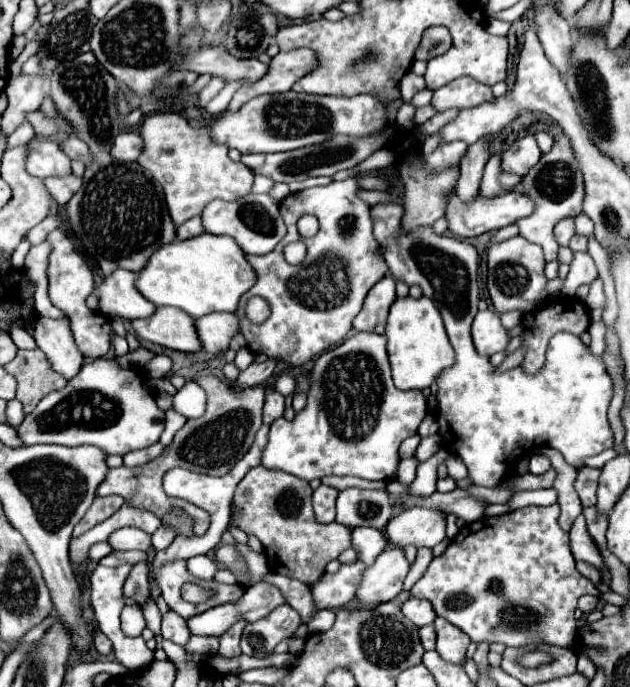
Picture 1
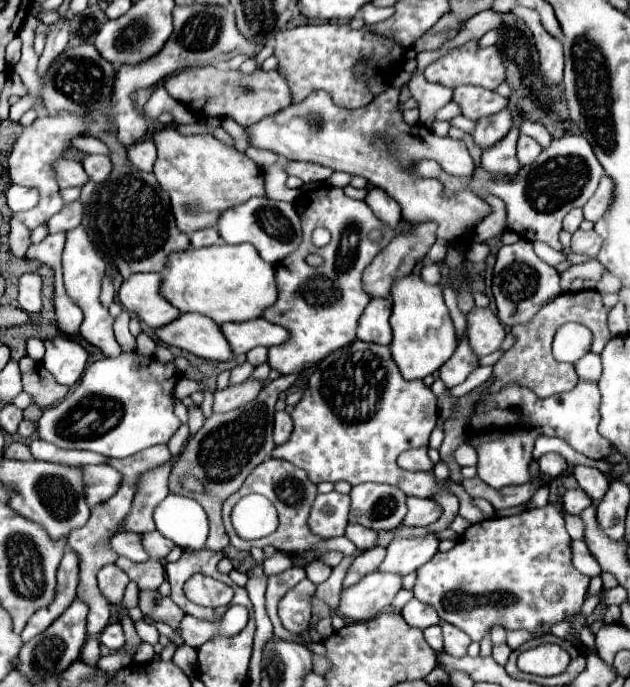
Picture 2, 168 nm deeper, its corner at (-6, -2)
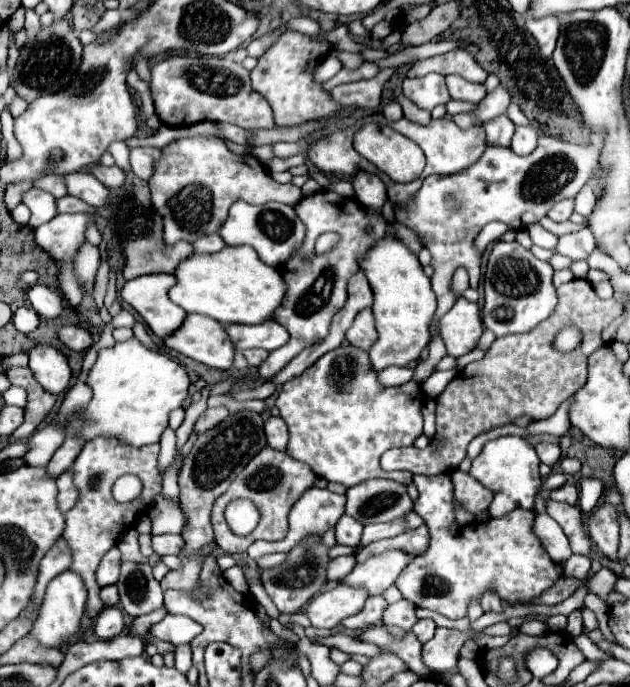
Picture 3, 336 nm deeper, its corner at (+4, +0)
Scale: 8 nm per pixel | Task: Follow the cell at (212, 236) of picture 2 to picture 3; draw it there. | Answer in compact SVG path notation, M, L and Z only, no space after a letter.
M211 234L211 236L205 236L205 238L199 238L197 242L193 242L193 248L197 254L213 254L213 252L219 252L225 248L225 242L219 234Z

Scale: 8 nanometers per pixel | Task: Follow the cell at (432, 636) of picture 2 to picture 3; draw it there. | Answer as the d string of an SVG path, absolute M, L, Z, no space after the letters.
M425 618L425 620L419 620L413 628L411 628L411 632L419 638L419 642L427 642L427 640L431 640L433 638L433 634L435 634L435 622L433 620L429 620L429 618Z

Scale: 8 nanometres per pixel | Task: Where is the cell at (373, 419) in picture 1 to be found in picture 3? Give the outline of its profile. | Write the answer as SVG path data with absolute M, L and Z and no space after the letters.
M341 346L321 356L299 378L293 378L291 382L283 384L275 406L279 408L281 418L289 426L291 438L287 454L299 462L309 464L319 478L325 478L327 482L341 482L351 488L369 478L391 478L403 484L411 482L411 472L385 472L379 466L379 458L389 448L411 446L415 438L423 432L423 398L425 396L421 392L421 386L415 382L407 382L395 388L381 386L377 380L377 372L369 366L369 354L353 346Z

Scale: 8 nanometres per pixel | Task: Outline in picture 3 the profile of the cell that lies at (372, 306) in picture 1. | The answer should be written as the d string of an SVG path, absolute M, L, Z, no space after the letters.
M371 308L361 310L361 314L355 318L353 326L347 332L347 342L359 350L369 350L377 342L377 330L375 330L375 318Z

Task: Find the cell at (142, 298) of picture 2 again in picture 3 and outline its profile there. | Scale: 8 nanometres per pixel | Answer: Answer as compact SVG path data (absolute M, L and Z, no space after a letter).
M147 274L147 276L129 280L121 290L123 302L133 306L143 316L143 320L149 324L153 334L159 338L171 336L175 330L181 328L181 322L187 318L187 312L169 300L169 288L175 286L175 282L177 278L173 274Z

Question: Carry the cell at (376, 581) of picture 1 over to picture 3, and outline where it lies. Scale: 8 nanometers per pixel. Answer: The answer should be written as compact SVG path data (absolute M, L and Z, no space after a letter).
M337 584L335 588L315 596L303 612L313 628L335 628L343 618L357 614L367 600L365 590L353 590Z

